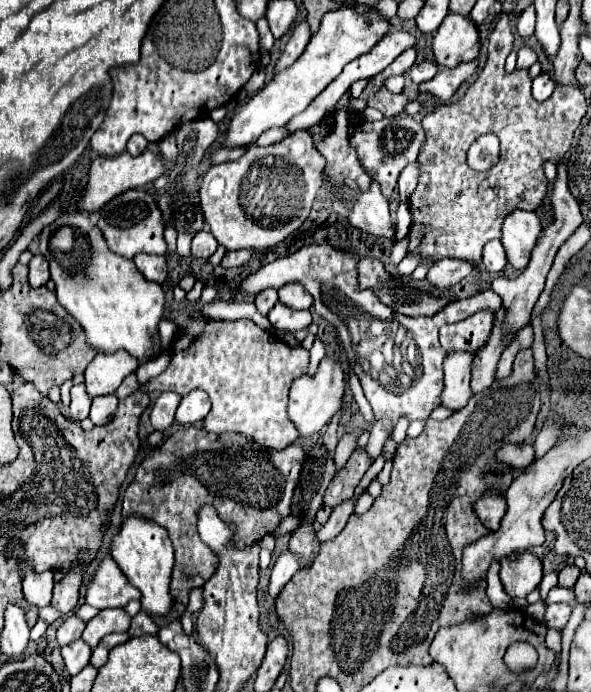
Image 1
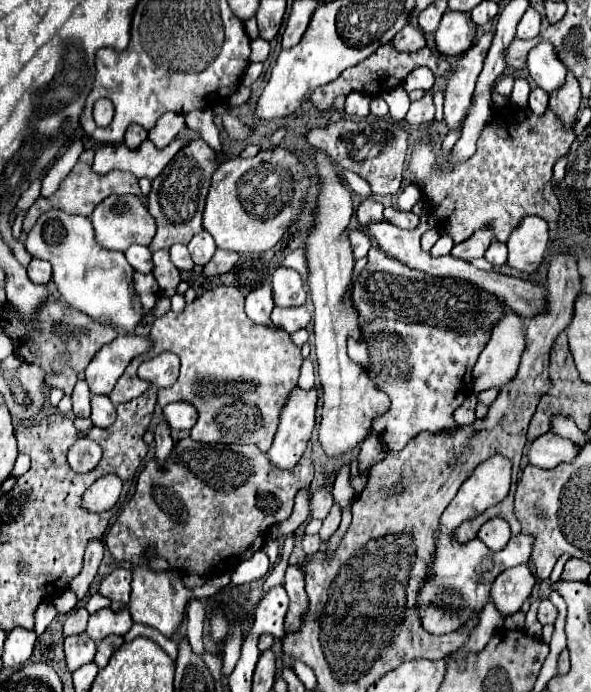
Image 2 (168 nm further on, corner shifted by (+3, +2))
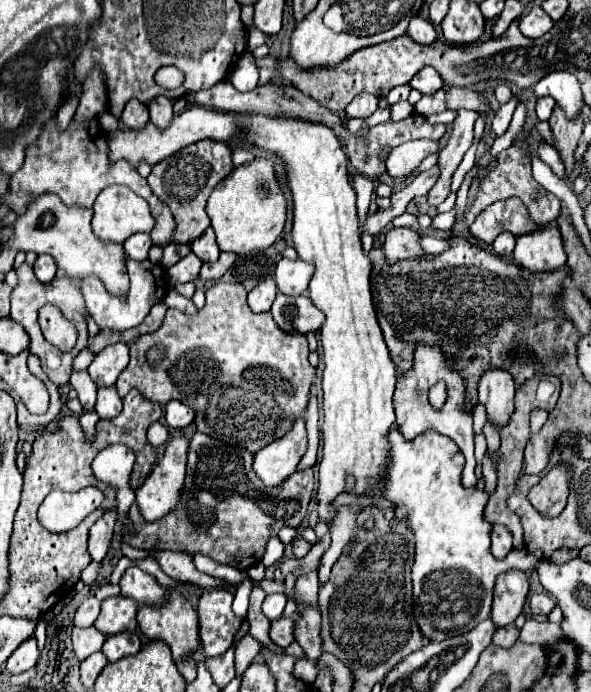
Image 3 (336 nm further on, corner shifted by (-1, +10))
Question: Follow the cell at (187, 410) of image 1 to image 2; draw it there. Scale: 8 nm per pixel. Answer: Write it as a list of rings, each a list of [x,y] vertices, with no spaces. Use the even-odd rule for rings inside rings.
[[[174,402],[164,408],[164,418],[174,430],[190,430],[198,414],[194,412],[194,406],[190,406],[188,402]]]

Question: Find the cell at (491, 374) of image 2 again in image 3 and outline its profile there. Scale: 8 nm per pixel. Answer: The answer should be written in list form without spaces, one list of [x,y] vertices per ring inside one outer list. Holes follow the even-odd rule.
[[[490,368],[480,376],[478,400],[486,406],[488,418],[496,424],[496,428],[502,428],[514,412],[514,392],[516,384],[508,370]]]

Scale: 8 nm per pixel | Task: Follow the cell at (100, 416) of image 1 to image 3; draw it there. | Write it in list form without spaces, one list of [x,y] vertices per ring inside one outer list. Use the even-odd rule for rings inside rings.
[[[114,386],[112,388],[98,388],[98,402],[96,408],[100,418],[114,418],[122,410],[122,400],[116,394]]]

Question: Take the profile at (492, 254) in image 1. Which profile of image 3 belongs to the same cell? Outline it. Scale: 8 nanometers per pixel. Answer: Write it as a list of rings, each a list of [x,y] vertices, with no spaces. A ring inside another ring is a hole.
[[[502,232],[494,242],[492,242],[492,248],[494,248],[494,252],[498,254],[498,256],[510,256],[512,254],[512,250],[514,250],[514,234],[510,234],[510,232]]]

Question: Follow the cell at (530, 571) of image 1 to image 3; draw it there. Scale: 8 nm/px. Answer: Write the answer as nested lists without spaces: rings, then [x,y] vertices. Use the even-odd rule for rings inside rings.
[[[508,570],[496,578],[494,602],[492,602],[492,620],[496,626],[512,624],[524,608],[528,598],[530,584],[522,570]]]

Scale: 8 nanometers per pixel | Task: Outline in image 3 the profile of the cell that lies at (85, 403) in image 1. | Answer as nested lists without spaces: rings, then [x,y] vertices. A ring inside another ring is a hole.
[[[72,372],[70,386],[78,392],[78,400],[82,402],[84,410],[92,410],[96,404],[96,390],[98,386],[92,382],[88,372]]]

